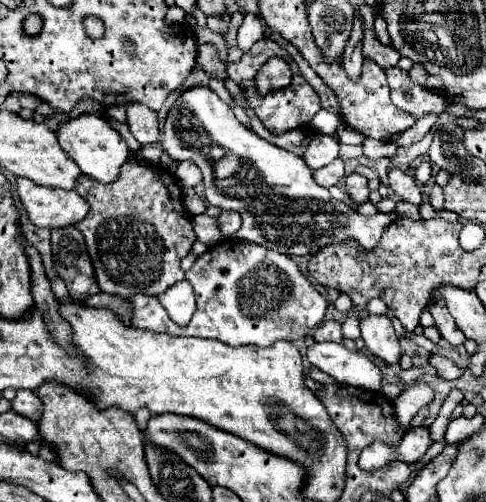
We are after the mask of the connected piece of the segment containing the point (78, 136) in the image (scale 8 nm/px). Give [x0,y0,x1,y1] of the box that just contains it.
[56,113,130,183]

